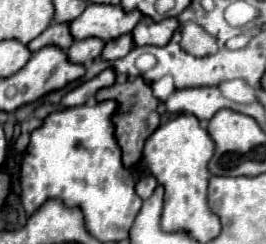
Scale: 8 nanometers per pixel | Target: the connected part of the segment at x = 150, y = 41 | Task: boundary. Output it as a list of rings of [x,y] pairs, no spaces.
[[[142,17],[138,21],[138,25],[134,27],[132,31],[132,39],[134,39],[134,45],[142,47],[142,45],[156,45],[156,47],[164,47],[174,29],[178,27],[178,21],[176,17],[168,17],[168,19],[162,19],[160,23],[154,23],[152,19],[146,19]]]

